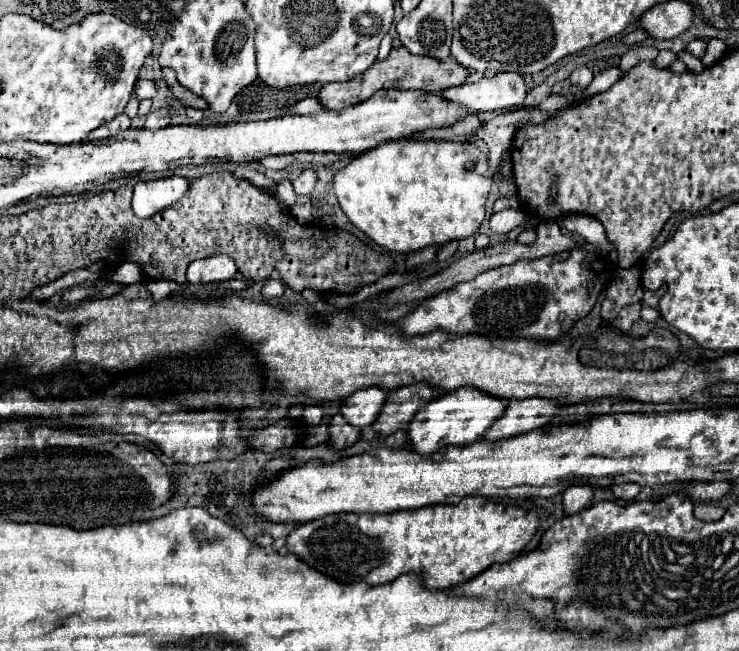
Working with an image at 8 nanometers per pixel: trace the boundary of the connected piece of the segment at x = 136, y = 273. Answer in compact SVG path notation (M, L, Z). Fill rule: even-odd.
M123 264L121 268L117 268L117 272L109 272L109 278L121 284L133 284L141 280L141 270L135 264Z

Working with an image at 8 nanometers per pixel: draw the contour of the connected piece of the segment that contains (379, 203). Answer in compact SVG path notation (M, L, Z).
M391 140L391 142L383 142L373 150L367 150L363 154L359 154L357 158L353 158L345 168L337 170L337 174L333 176L333 192L341 204L341 210L347 214L349 222L353 226L357 226L365 236L369 236L373 242L377 242L379 246L383 246L389 252L419 252L425 246L433 246L433 244L445 244L449 240L461 240L467 238L471 234L477 232L477 228L481 226L483 218L485 218L485 200L491 188L491 176L487 172L487 156L471 142L447 142L447 140Z

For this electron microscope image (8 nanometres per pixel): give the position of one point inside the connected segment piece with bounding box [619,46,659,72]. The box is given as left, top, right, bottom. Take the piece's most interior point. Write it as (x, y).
(637, 53)

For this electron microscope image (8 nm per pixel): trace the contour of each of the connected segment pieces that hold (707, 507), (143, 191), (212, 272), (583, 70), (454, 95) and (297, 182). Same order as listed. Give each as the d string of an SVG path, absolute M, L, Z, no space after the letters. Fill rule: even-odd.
M695 504L695 518L705 520L705 522L717 522L723 516L723 508L713 506L713 504Z
M171 176L163 180L137 182L133 188L133 210L139 218L151 218L157 212L173 206L189 192L189 178Z
M217 254L211 258L191 262L187 268L187 282L189 284L223 282L223 280L231 280L235 272L237 272L235 262L225 254Z
M577 66L577 68L571 72L569 78L571 78L571 84L573 84L573 86L585 90L585 88L591 84L591 80L593 80L593 72L591 72L587 66Z
M517 72L483 76L477 82L465 82L455 88L447 88L443 98L459 102L469 108L469 112L495 110L505 106L519 106L525 100L527 86Z
M313 168L303 170L295 180L293 180L293 188L297 194L311 194L313 188L317 184L317 172Z

